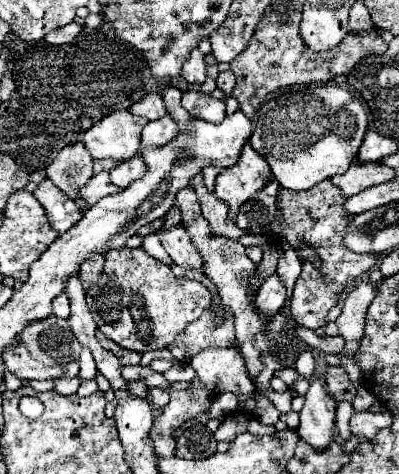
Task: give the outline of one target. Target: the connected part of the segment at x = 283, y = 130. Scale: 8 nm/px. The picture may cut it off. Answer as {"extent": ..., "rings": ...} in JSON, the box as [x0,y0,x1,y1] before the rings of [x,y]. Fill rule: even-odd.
{"extent":[250,86,368,190],"rings":[[[318,86],[286,92],[262,106],[250,144],[270,164],[282,188],[308,190],[318,182],[344,174],[358,154],[368,118],[358,98],[340,86]]]}

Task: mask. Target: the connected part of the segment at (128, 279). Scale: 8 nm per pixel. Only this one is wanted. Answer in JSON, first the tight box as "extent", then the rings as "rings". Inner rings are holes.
{"extent":[86,248,212,354],"rings":[[[120,248],[120,250],[110,250],[106,254],[104,272],[102,272],[98,284],[88,290],[86,300],[88,300],[90,308],[96,310],[98,320],[100,320],[98,328],[106,338],[114,340],[122,348],[142,354],[148,350],[158,350],[158,348],[170,346],[174,342],[176,334],[180,334],[190,322],[198,320],[200,314],[204,312],[204,308],[210,306],[212,294],[208,292],[208,288],[204,284],[200,284],[196,280],[176,278],[172,274],[170,266],[158,262],[142,248]]]}

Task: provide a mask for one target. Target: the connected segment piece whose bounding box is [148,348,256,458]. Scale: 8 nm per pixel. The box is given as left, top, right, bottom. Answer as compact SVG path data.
M206 348L200 354L196 354L190 360L190 366L196 372L196 378L192 380L192 386L188 390L172 390L170 392L170 402L168 406L162 410L160 416L154 418L154 426L150 430L150 440L154 446L154 454L158 458L172 458L176 454L176 442L174 442L174 432L188 420L202 420L204 424L208 422L208 410L210 404L214 402L214 398L218 396L218 392L214 388L220 388L222 392L232 392L236 396L240 394L250 394L256 390L254 382L250 380L246 366L244 366L244 358L240 356L240 352L236 348Z

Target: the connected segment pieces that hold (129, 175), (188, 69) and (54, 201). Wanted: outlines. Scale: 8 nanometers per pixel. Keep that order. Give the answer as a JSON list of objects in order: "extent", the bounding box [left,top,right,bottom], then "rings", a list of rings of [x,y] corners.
[{"extent":[110,156,146,188],"rings":[[[134,156],[126,162],[122,162],[120,166],[116,166],[112,172],[110,172],[110,180],[118,186],[118,188],[128,188],[130,182],[142,178],[146,174],[146,164],[140,156]]]},{"extent":[180,48,206,84],"rings":[[[196,48],[192,50],[192,56],[184,62],[180,76],[188,84],[202,84],[206,80],[206,64],[204,64],[204,54]]]},{"extent":[34,178,82,234],"rings":[[[44,178],[36,186],[34,196],[44,206],[48,220],[50,220],[50,226],[58,234],[64,234],[66,230],[70,230],[82,218],[82,212],[78,210],[74,200],[70,200],[66,194],[62,194],[48,178]]]}]

